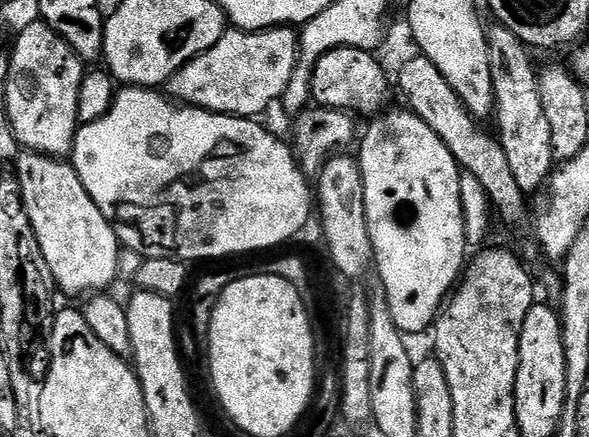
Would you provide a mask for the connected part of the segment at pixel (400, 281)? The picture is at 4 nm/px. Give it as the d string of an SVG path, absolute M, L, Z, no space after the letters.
M410 110L403 111L385 111L369 123L372 125L369 126L368 133L365 134L364 141L360 144L358 163L360 173L362 174L362 182L364 183L366 222L368 223L368 233L372 243L374 268L377 273L380 271L380 284L384 287L382 295L387 300L390 314L400 331L405 334L411 334L411 332L424 332L427 328L429 331L433 327L436 317L442 311L442 305L449 299L450 293L457 287L458 281L465 271L466 256L464 260L464 250L466 251L466 243L464 240L463 206L459 196L459 180L462 169L456 163L456 159L450 154L450 150L446 150L442 138L438 138L438 134L434 134L434 130L430 130L430 126L426 126L426 122L422 122L422 118L415 116Z

